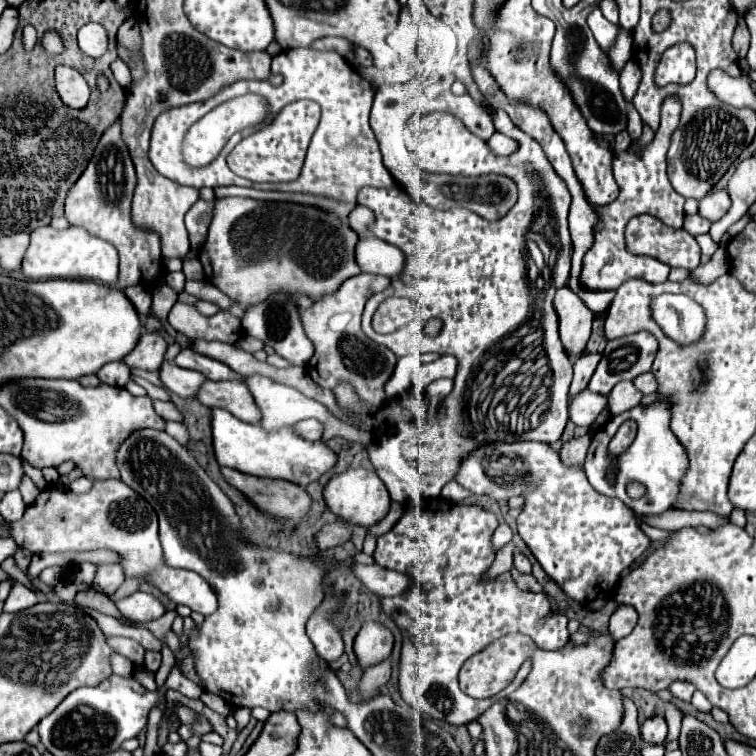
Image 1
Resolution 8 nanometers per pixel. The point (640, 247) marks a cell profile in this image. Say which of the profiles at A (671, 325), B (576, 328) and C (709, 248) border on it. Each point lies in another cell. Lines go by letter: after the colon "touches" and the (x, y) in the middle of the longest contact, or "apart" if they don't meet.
A: apart
B: apart
C: touches (698, 244)

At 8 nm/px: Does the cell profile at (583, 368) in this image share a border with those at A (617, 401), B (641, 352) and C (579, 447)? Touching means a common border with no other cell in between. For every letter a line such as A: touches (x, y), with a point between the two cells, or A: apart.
A: apart
B: touches (594, 371)
C: apart

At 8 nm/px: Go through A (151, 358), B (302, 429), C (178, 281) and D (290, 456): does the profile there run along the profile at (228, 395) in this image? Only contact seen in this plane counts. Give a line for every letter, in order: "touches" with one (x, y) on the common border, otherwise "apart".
A: apart
B: apart
C: apart
D: touches (235, 416)

